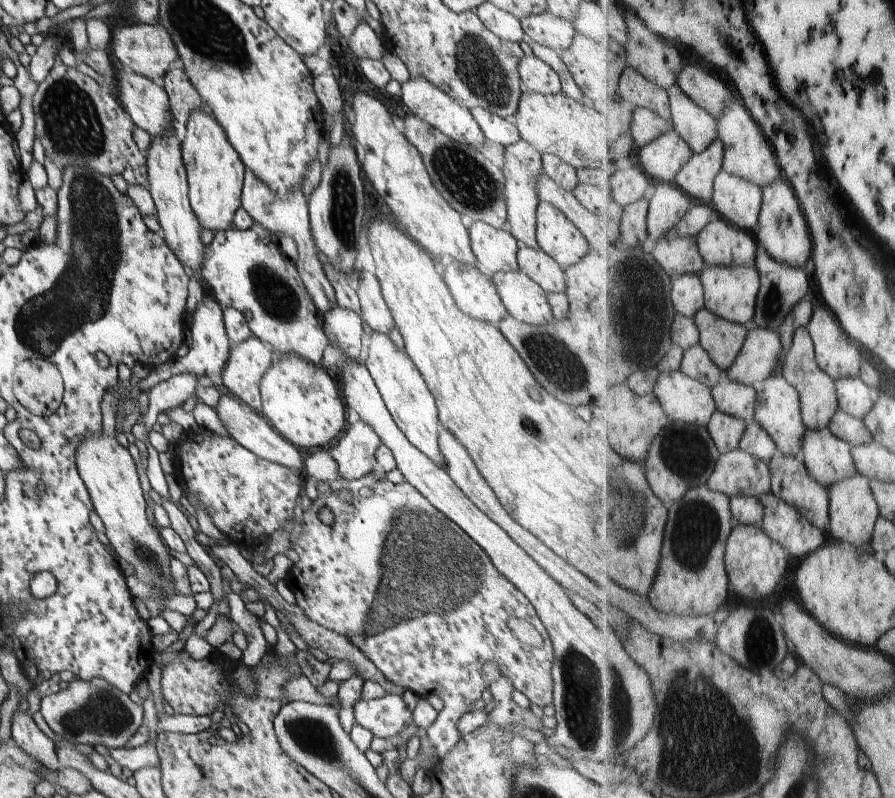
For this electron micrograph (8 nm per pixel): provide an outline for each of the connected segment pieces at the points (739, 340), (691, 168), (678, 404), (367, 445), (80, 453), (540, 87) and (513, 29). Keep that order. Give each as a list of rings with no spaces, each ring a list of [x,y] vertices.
[[[707,306],[697,314],[696,318],[703,334],[702,344],[715,361],[724,370],[728,370],[742,354],[753,325],[725,319]]]
[[[720,137],[706,152],[697,154],[678,176],[677,184],[711,205],[715,202],[718,175],[725,170],[726,141]]]
[[[662,371],[654,392],[665,404],[672,420],[709,425],[719,410],[714,388],[703,380],[680,371]]]
[[[353,417],[344,437],[329,450],[340,478],[349,481],[371,473],[377,465],[375,452],[380,445],[376,432],[362,419]]]
[[[102,430],[97,435],[86,435],[75,453],[79,475],[89,492],[93,509],[104,523],[110,544],[124,560],[134,566],[137,577],[157,586],[158,597],[175,594],[174,583],[171,581],[172,557],[159,535],[158,527],[148,522],[136,463],[128,449],[115,436]]]
[[[534,54],[524,55],[519,62],[519,77],[523,88],[530,92],[551,95],[561,91],[556,72]]]
[[[490,1],[482,3],[477,8],[476,14],[484,26],[498,38],[518,44],[526,40],[524,38],[525,30],[522,28],[520,20],[512,13],[498,8]]]

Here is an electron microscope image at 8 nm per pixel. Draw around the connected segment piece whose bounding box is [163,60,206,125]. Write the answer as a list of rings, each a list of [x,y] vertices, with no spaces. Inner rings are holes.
[[[180,60],[172,62],[164,76],[164,82],[163,89],[169,98],[171,116],[176,118],[180,124],[185,125],[188,122],[191,112],[206,108],[202,97],[184,72]]]

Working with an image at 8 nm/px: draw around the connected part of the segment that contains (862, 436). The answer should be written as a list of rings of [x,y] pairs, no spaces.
[[[842,408],[834,417],[830,427],[839,437],[850,441],[855,447],[872,444],[877,440],[865,419],[854,416]]]

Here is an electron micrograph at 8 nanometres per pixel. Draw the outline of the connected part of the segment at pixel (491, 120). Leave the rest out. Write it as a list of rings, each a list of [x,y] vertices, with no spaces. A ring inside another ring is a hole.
[[[472,107],[470,110],[487,143],[502,148],[521,139],[513,120],[490,114],[482,107]]]

